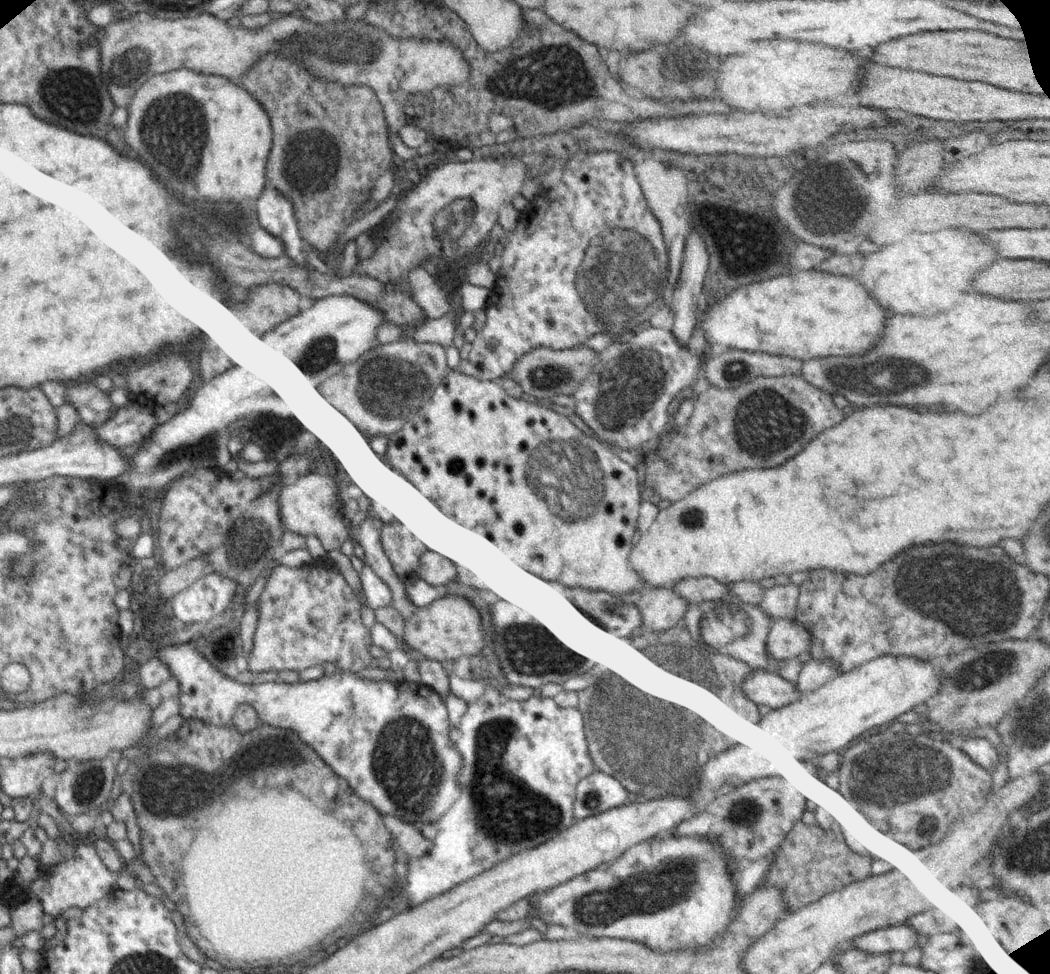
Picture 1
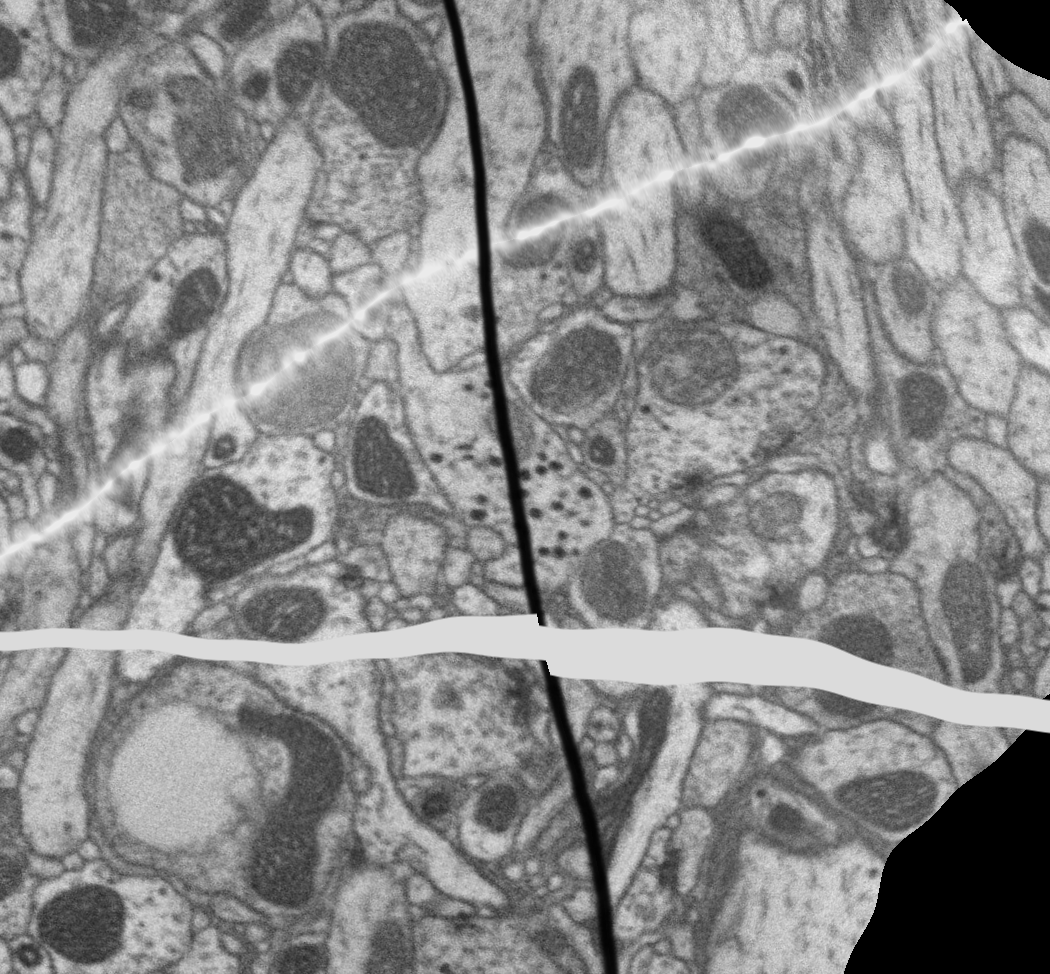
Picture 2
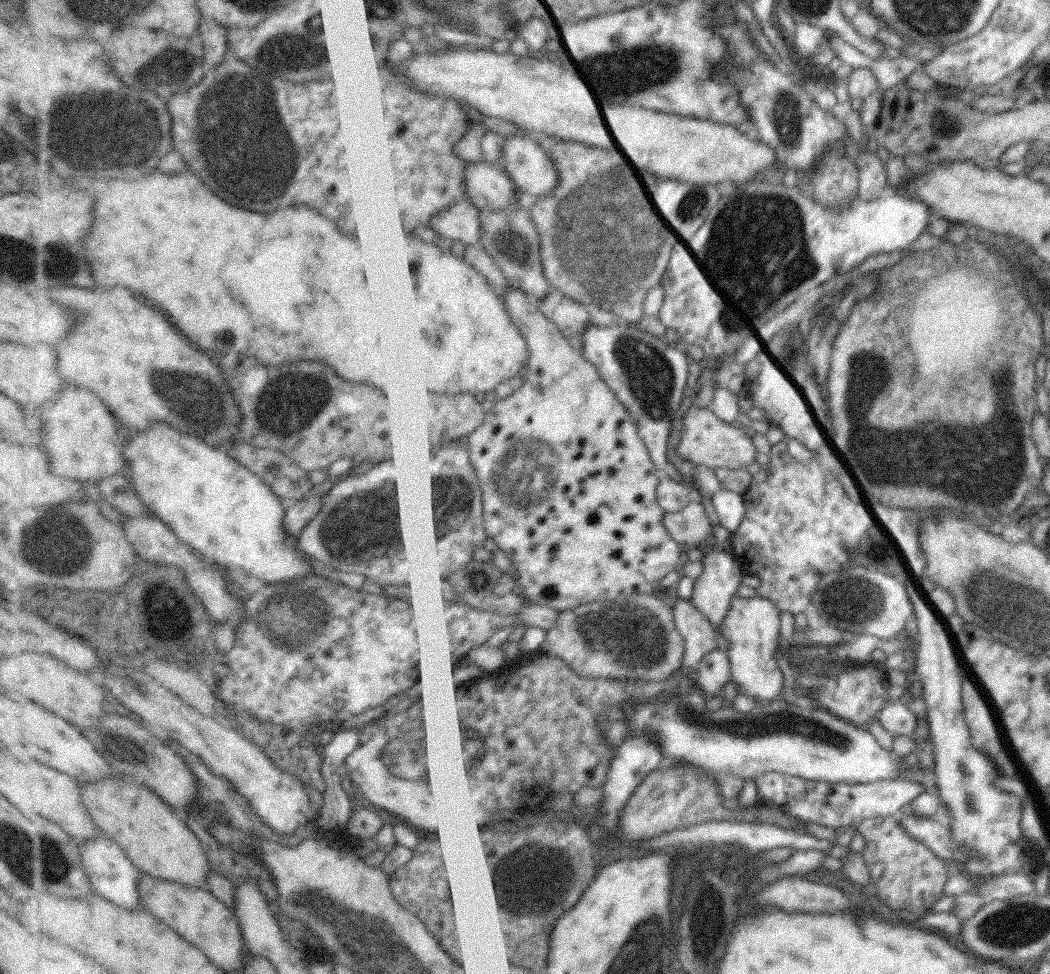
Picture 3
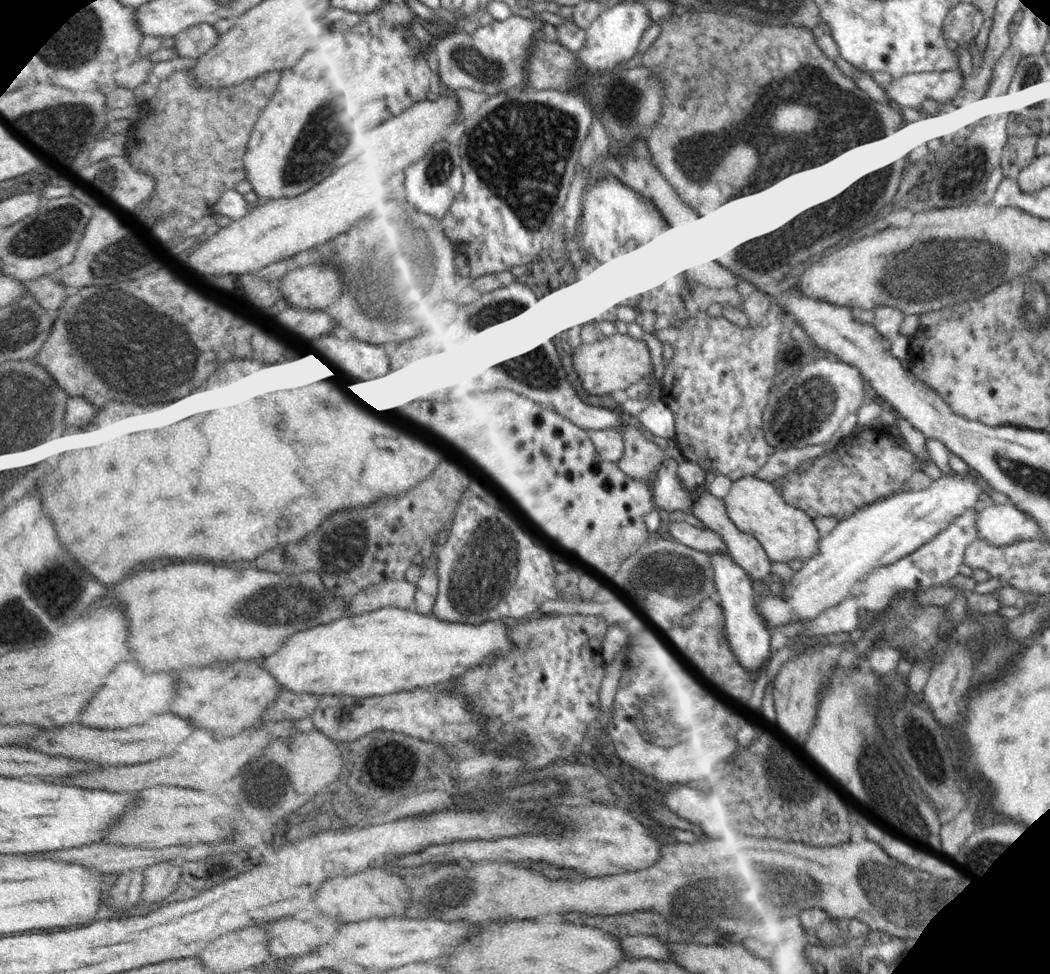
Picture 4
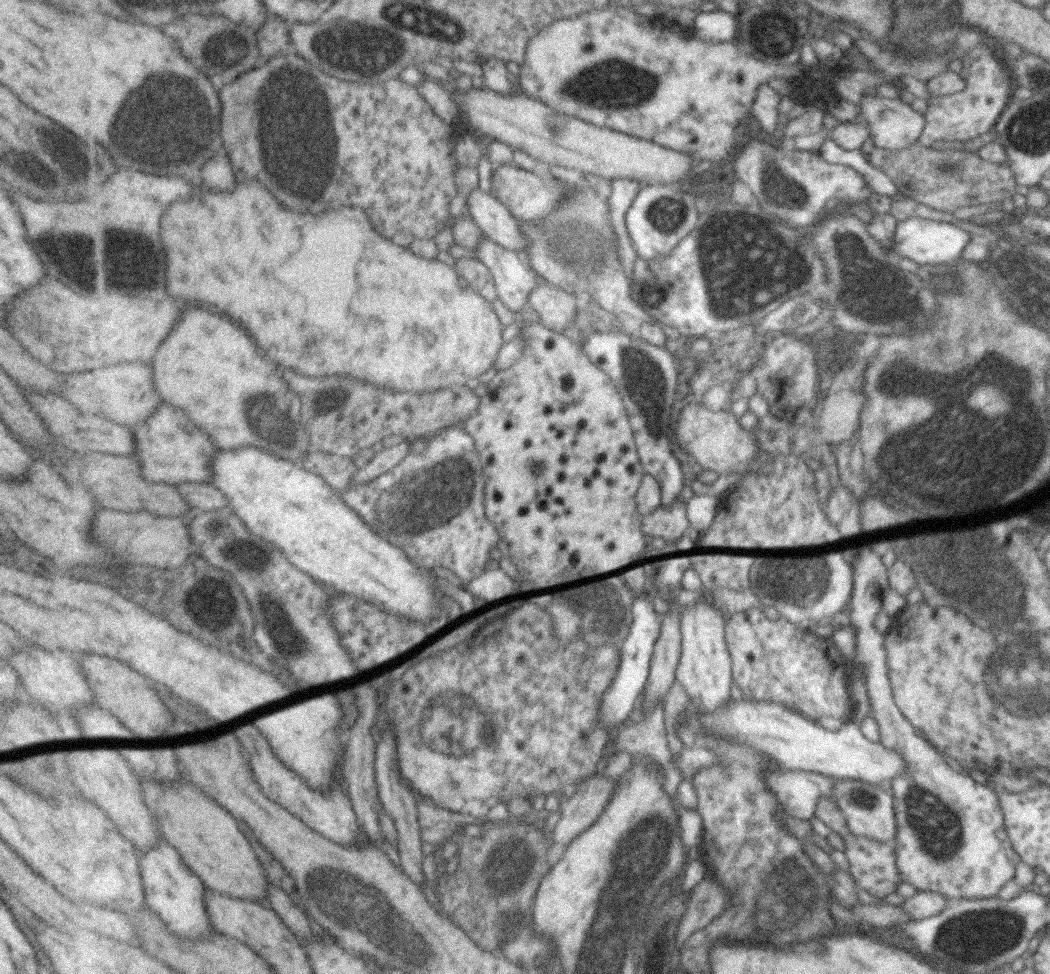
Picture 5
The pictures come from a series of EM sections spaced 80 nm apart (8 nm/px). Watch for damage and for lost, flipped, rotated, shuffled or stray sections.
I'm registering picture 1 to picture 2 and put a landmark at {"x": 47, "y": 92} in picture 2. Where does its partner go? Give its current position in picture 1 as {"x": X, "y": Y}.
{"x": 932, "y": 928}

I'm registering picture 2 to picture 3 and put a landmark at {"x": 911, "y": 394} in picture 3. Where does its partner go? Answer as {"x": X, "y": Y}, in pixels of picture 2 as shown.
{"x": 250, "y": 774}

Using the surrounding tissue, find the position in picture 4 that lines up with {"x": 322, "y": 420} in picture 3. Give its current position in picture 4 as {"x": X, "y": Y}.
{"x": 374, "y": 540}

